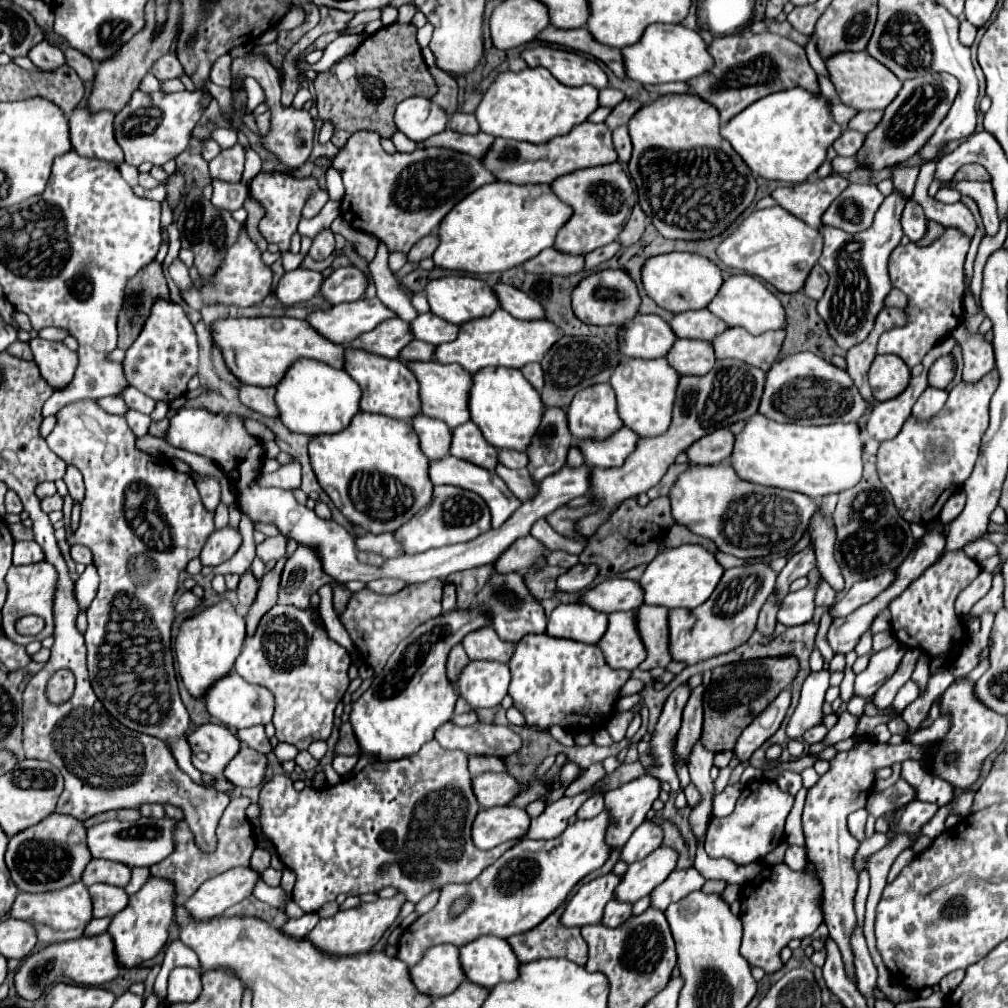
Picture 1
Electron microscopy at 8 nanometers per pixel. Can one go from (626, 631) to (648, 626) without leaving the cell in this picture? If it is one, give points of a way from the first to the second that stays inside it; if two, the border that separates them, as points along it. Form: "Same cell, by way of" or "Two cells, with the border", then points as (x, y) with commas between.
Two cells, with the border (636, 610), (636, 626), (638, 632), (640, 633), (641, 641), (643, 642), (643, 645), (646, 649), (645, 660), (638, 667)

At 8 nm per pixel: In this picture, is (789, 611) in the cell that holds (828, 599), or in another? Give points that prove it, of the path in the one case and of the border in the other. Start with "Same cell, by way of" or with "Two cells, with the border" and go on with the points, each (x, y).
Two cells, with the border (816, 606), (814, 602), (816, 588), (818, 582), (822, 578)

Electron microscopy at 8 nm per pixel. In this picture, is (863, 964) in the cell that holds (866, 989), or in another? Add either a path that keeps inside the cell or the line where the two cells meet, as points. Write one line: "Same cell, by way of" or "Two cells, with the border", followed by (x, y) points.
Same cell, by way of (863, 977)

